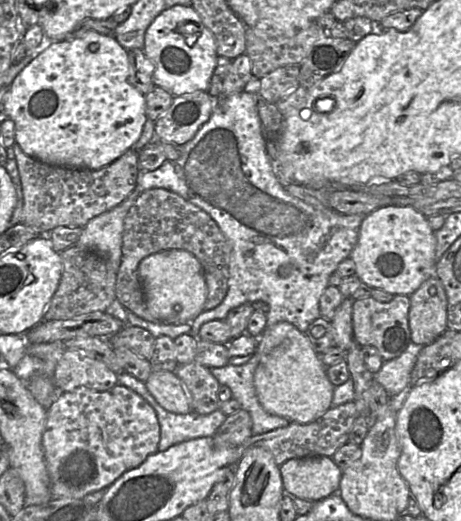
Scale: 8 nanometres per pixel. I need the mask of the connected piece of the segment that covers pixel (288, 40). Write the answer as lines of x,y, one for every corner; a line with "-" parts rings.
312,22
294,36
262,39
252,28
245,27
245,53
251,60
252,75
261,79
279,67
299,65
313,45
326,37
328,32
316,22

